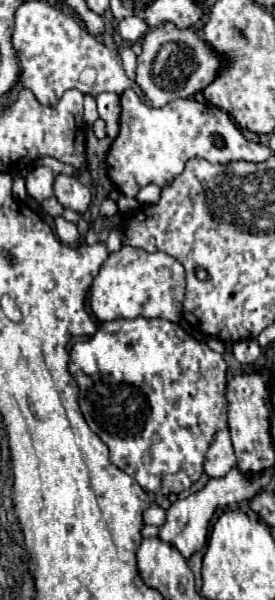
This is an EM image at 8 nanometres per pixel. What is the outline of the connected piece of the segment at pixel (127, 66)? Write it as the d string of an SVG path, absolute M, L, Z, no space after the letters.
M127 47L127 49L121 51L121 57L123 57L123 69L125 69L127 77L133 79L135 77L135 67L137 67L137 55L133 53L133 49Z

